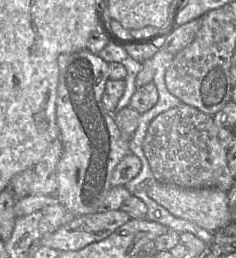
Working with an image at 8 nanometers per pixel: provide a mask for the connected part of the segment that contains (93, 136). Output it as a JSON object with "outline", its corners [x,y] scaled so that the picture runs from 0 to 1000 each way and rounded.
{"outline":[[[373,190],[250,217],[250,329],[242,376],[242,481],[267,593],[242,636],[246,733],[233,775],[318,837],[415,822],[415,802],[462,748],[487,647],[542,597],[551,539],[504,500],[483,442],[458,434],[432,376],[462,298],[462,244]]]}

